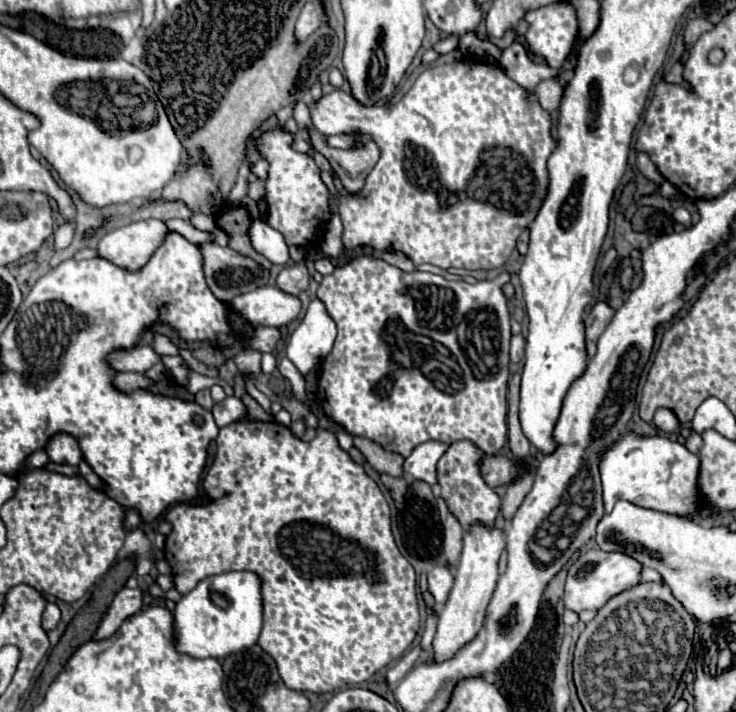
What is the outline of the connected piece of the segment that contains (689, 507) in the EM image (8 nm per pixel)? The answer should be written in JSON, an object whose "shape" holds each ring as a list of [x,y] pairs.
{"shape":[[[634,433],[622,435],[620,441],[604,453],[600,475],[606,513],[612,511],[616,501],[630,501],[646,509],[672,513],[694,521],[710,519],[714,515],[712,505],[706,505],[704,497],[700,497],[700,489],[696,489],[696,481],[700,477],[700,457],[668,437],[638,437]]]}

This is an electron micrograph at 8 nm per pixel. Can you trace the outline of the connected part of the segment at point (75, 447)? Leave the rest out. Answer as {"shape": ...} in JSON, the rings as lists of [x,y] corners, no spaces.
{"shape":[[[56,433],[48,439],[46,443],[46,453],[52,461],[56,463],[68,463],[68,465],[78,465],[82,459],[80,445],[70,433]]]}

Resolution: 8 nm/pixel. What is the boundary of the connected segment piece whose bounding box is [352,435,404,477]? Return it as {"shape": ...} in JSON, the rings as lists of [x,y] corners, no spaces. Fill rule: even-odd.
{"shape":[[[352,435],[352,439],[354,439],[354,447],[358,447],[362,451],[362,455],[366,457],[366,461],[370,463],[370,467],[376,473],[380,473],[380,475],[386,473],[386,475],[392,475],[392,477],[402,475],[402,461],[404,461],[402,455],[384,451],[380,445],[376,445],[374,441],[368,441],[364,437]]]}

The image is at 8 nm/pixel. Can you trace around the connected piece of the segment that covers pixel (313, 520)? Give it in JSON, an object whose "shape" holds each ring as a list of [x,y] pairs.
{"shape":[[[238,421],[228,427],[220,429],[216,439],[218,451],[212,467],[208,469],[202,481],[202,501],[192,503],[178,503],[174,505],[166,519],[172,523],[172,533],[166,537],[164,557],[172,567],[172,581],[174,587],[186,595],[190,593],[198,581],[210,575],[226,573],[226,571],[252,571],[262,581],[262,599],[264,599],[264,627],[258,639],[258,645],[272,655],[276,661],[278,673],[286,687],[294,691],[314,691],[314,693],[328,693],[340,689],[344,685],[360,685],[368,681],[376,671],[384,669],[388,663],[400,659],[400,655],[412,645],[418,627],[420,615],[416,605],[416,573],[412,565],[400,555],[392,531],[390,531],[390,507],[378,489],[378,485],[364,473],[362,465],[354,463],[350,455],[338,445],[338,439],[332,431],[318,431],[316,439],[302,441],[298,439],[288,427],[276,421]]]}

